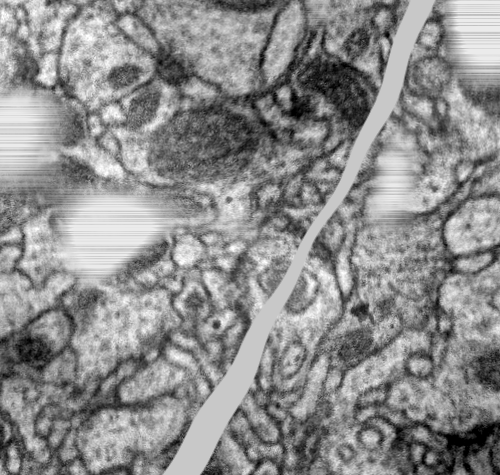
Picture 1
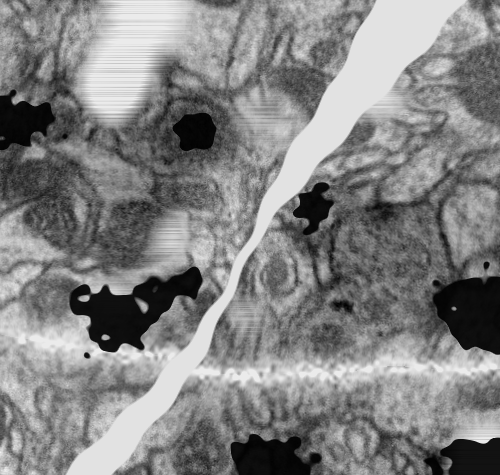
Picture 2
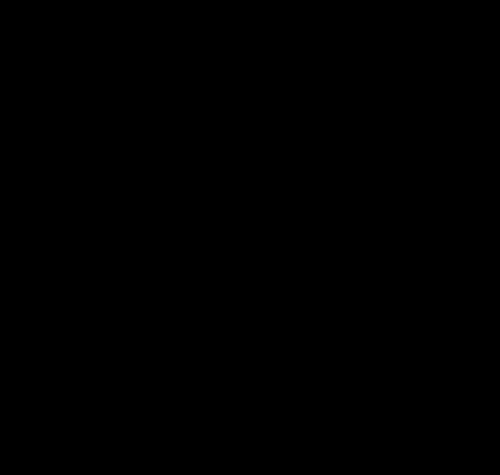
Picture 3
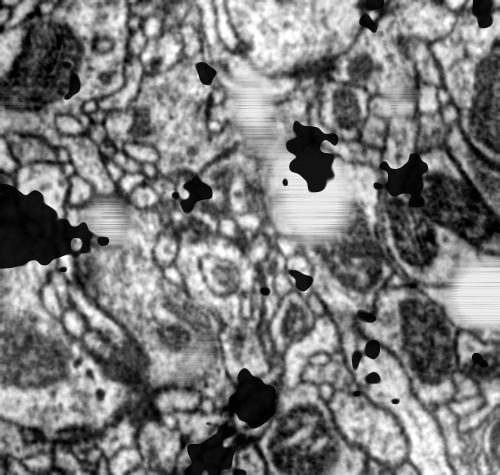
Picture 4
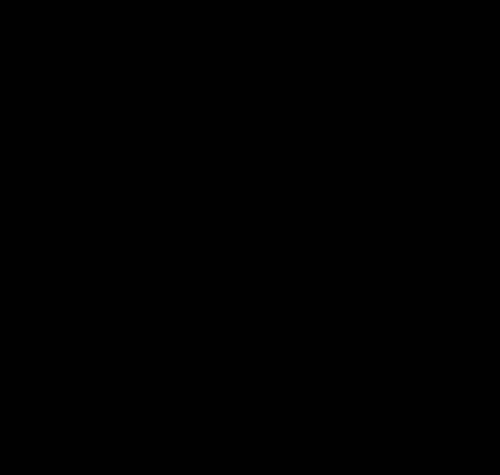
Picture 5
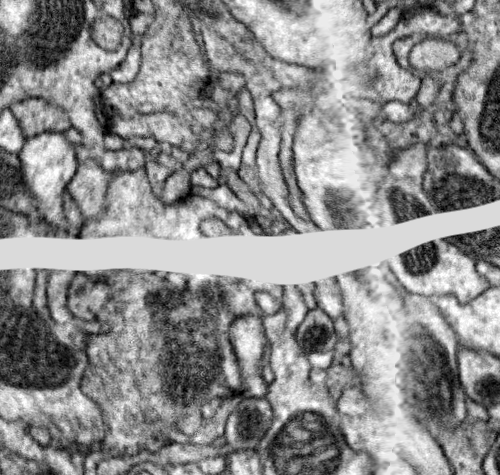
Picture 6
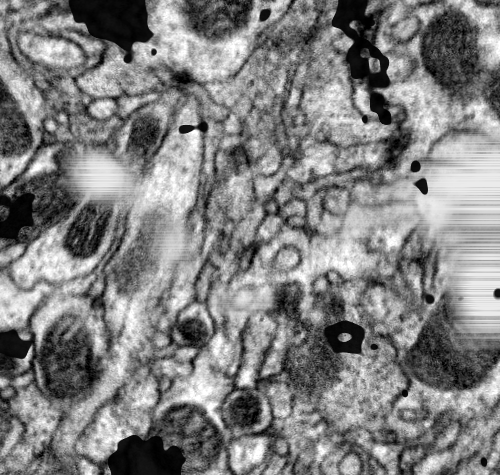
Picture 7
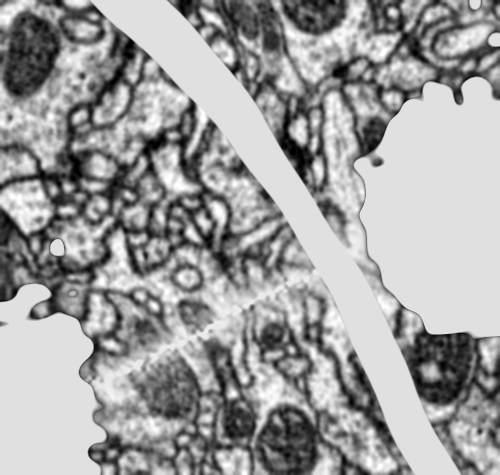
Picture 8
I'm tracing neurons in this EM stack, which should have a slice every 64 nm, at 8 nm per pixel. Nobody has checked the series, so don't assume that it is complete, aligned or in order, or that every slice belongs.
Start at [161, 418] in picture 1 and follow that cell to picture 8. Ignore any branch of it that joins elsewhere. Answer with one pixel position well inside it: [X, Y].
[357, 439]

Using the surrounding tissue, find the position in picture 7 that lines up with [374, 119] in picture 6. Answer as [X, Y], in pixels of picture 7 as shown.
[127, 114]

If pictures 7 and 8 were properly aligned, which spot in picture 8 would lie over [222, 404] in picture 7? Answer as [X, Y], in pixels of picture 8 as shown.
[253, 410]

